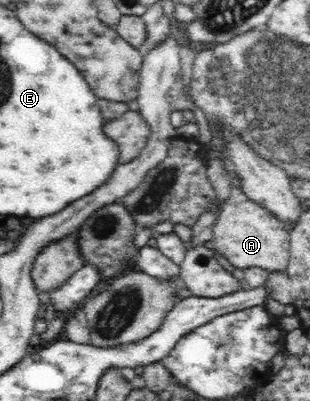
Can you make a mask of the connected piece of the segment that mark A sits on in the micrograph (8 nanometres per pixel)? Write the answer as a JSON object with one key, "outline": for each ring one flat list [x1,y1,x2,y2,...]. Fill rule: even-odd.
{"outline":[[232,189,219,209,213,225,213,250,223,255,231,265,245,269,260,267,267,271,284,270,288,266,290,232,285,224,260,203,253,202,242,191]]}

